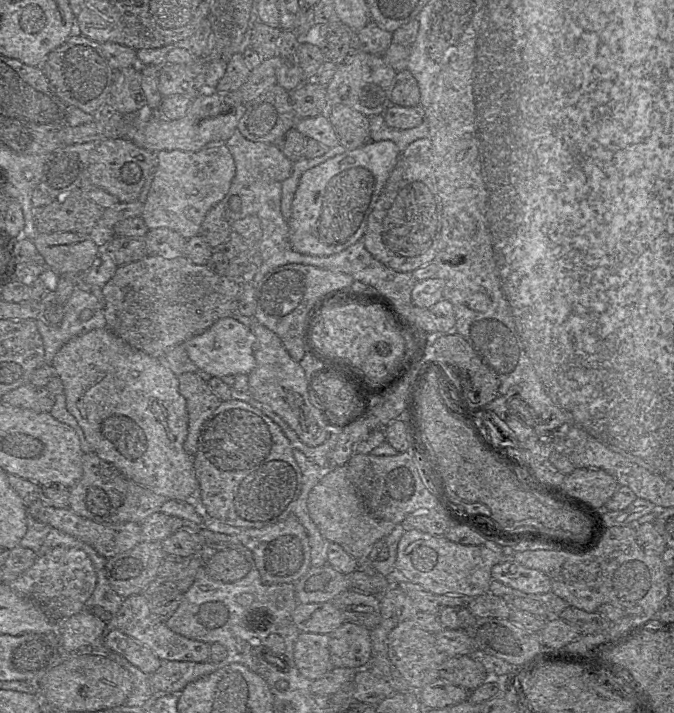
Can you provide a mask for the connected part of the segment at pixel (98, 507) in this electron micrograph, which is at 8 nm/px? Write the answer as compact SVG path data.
M94 452L83 454L83 474L69 488L69 508L77 515L101 524L141 523L158 512L166 500L131 481Z

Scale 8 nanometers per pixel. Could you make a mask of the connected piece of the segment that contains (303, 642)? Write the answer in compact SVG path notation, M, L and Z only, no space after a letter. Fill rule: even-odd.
M301 632L294 644L293 657L299 672L315 681L334 667L329 653L329 635Z

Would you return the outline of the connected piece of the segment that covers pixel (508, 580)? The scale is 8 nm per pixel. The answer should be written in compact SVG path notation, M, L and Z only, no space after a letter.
M504 559L491 569L492 579L527 594L551 591L549 578L541 571L528 568L514 559Z

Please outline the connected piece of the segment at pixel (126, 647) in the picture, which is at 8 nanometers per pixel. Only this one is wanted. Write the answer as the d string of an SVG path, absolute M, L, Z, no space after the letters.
M117 629L109 631L102 638L102 645L147 675L156 672L162 662L148 647Z

